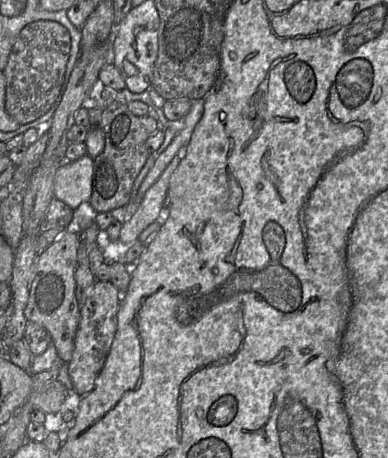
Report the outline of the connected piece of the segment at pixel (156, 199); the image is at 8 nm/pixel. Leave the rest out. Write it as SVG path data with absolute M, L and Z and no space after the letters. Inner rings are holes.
M176 155L158 180L146 191L143 200L130 220L123 223L119 237L122 243L133 243L150 224L161 221L166 210L170 179L180 162L181 158Z

